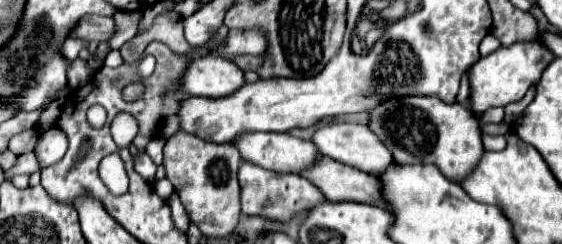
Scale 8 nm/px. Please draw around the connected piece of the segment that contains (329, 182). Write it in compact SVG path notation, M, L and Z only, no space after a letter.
M322 156L300 176L320 188L324 198L330 202L364 202L384 208L380 184L376 182L374 174L360 172L352 166L340 164L338 160Z

